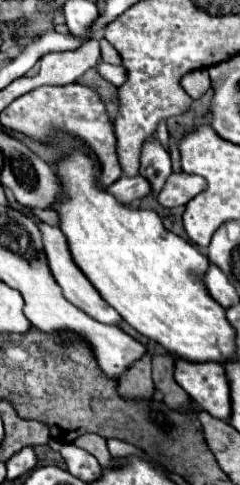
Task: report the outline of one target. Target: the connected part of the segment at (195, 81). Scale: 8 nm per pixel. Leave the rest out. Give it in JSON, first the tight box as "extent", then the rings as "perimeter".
{"extent":[181,69,211,99],"perimeter":[[[197,69],[185,74],[181,79],[181,86],[191,99],[199,99],[211,87],[208,69]]]}

